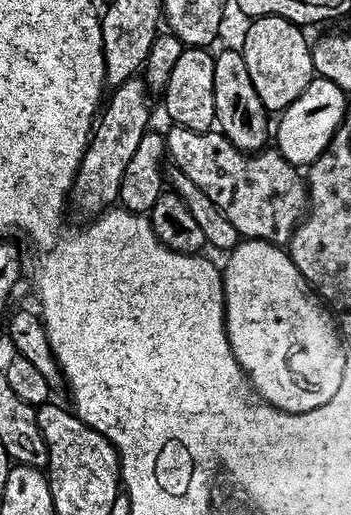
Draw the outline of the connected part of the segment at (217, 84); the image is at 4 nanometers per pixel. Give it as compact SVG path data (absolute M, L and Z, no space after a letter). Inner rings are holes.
M243 50L216 51L214 55L214 113L215 126L239 151L259 151L270 139L270 115L262 105L262 97L250 82Z

